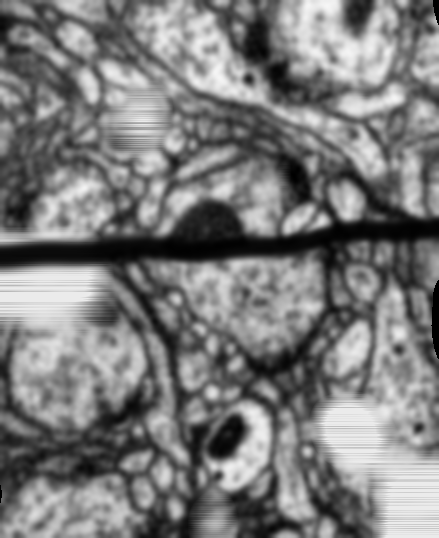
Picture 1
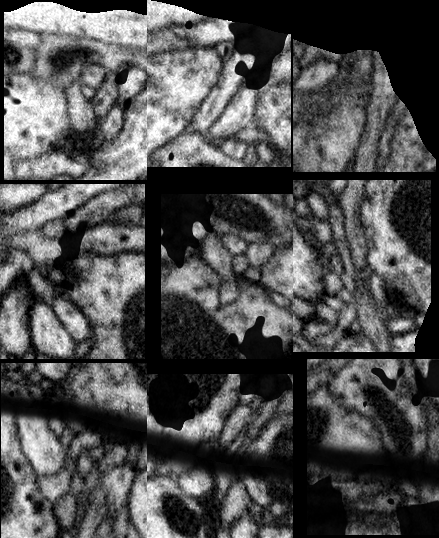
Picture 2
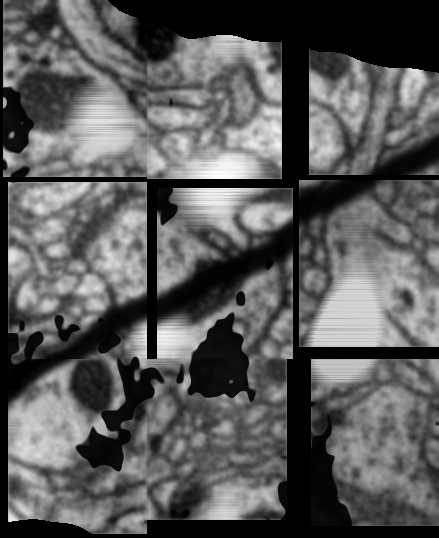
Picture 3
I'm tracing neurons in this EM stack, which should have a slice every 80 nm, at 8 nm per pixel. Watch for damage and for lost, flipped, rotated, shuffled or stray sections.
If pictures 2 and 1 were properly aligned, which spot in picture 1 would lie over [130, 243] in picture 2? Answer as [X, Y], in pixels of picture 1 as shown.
[227, 160]

